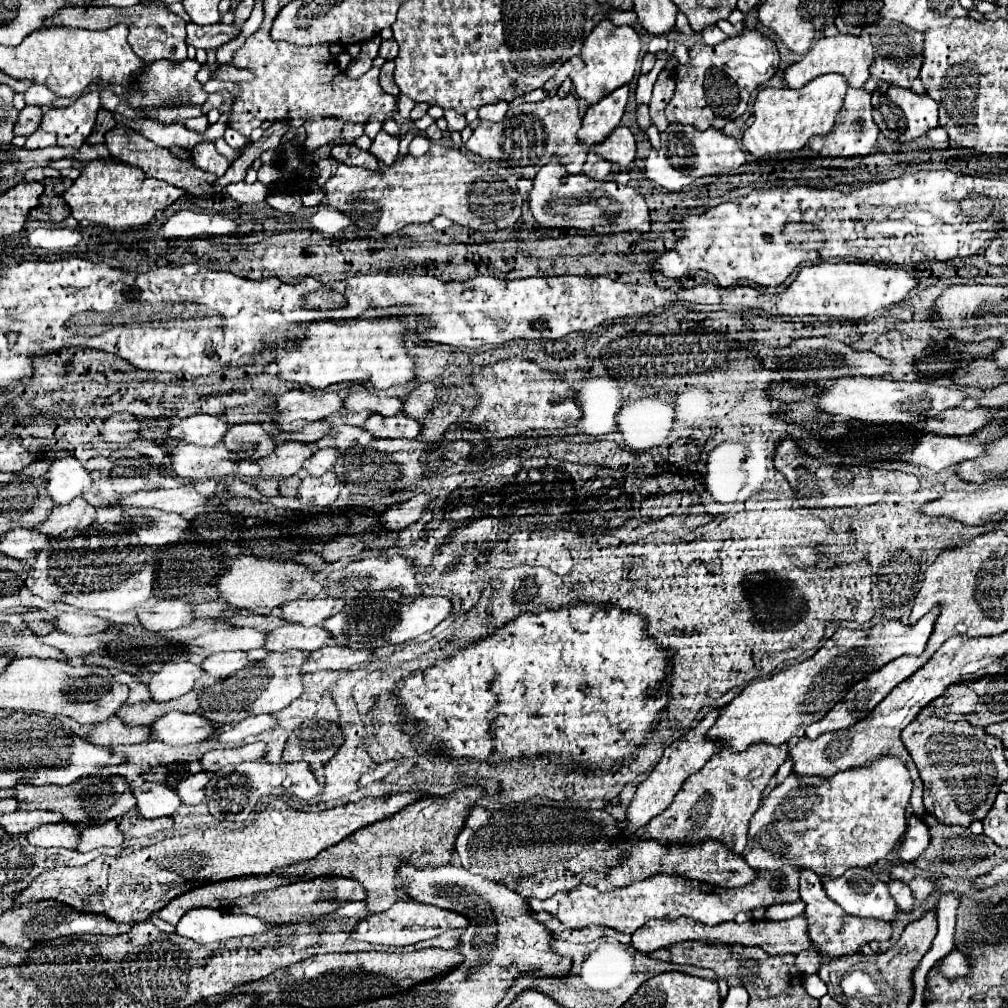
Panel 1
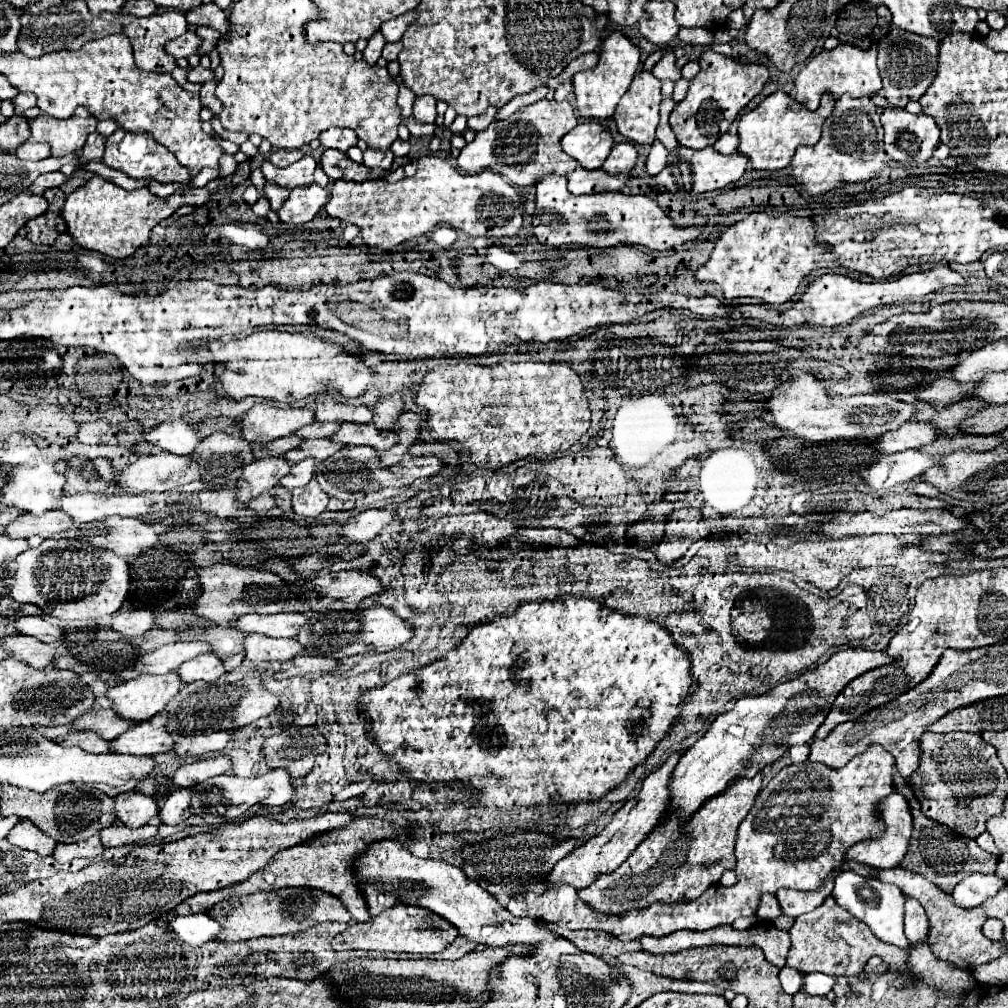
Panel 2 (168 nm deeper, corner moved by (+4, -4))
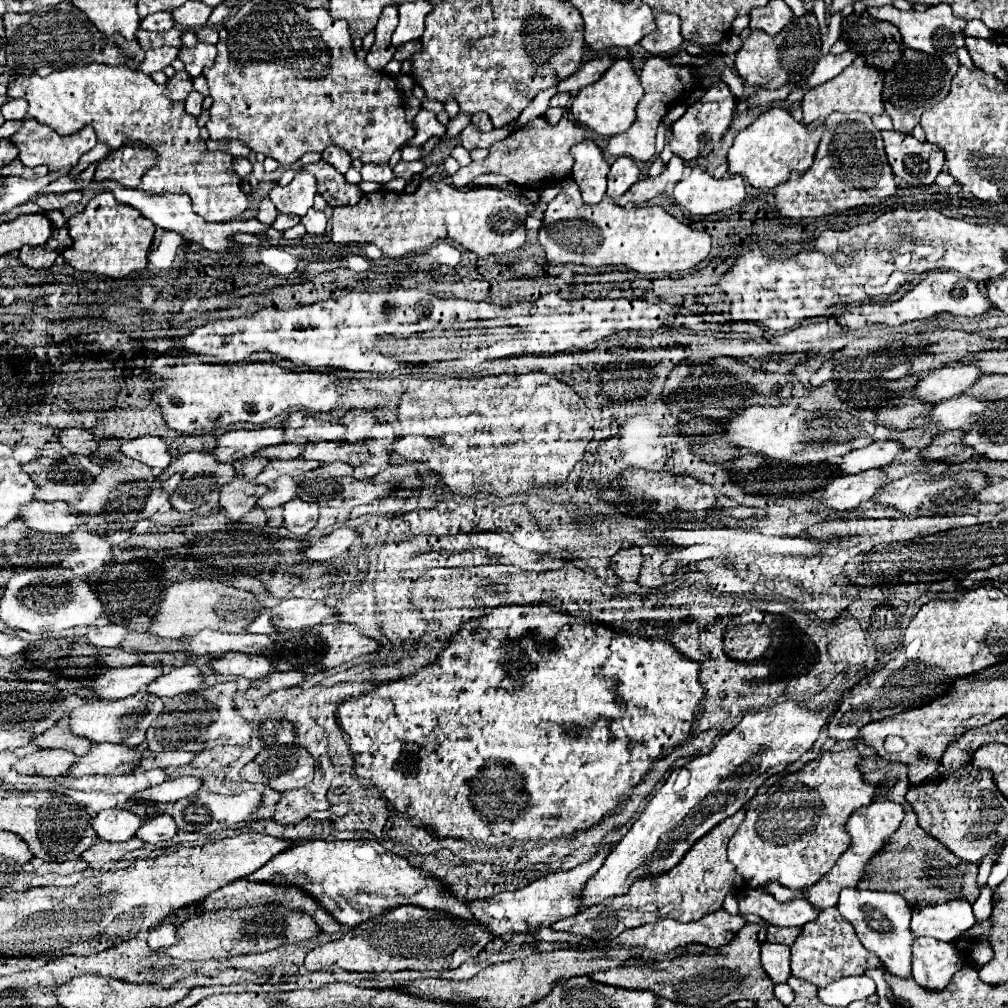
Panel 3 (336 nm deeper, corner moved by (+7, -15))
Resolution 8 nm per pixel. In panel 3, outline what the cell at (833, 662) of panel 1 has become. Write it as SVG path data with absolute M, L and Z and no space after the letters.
M788 700L764 712L746 714L732 732L720 738L714 750L672 770L628 834L612 848L602 868L582 888L580 910L628 894L636 878L656 876L674 868L706 832L718 826L720 820L734 816L756 794L764 780L782 772L808 752L832 710L834 706L826 706L820 712L810 712L802 704Z

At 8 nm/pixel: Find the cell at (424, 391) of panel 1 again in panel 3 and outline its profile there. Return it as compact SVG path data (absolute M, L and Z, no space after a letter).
M350 410L344 414L344 418L340 418L340 424L347 428L341 440L355 443L364 440L366 432L376 424L376 418L370 410Z

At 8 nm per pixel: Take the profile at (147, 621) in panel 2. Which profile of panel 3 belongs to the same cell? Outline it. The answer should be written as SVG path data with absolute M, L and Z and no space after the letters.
M108 624L108 626L104 626L104 628L92 628L92 630L88 632L88 642L90 642L92 646L96 646L96 648L118 646L126 632L128 632L126 626L116 626L116 624Z

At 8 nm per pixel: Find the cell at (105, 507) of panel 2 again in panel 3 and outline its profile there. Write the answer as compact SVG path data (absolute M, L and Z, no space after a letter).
M34 500L20 508L20 518L28 528L36 532L58 532L68 534L78 528L78 516L68 514L66 502L42 502Z

